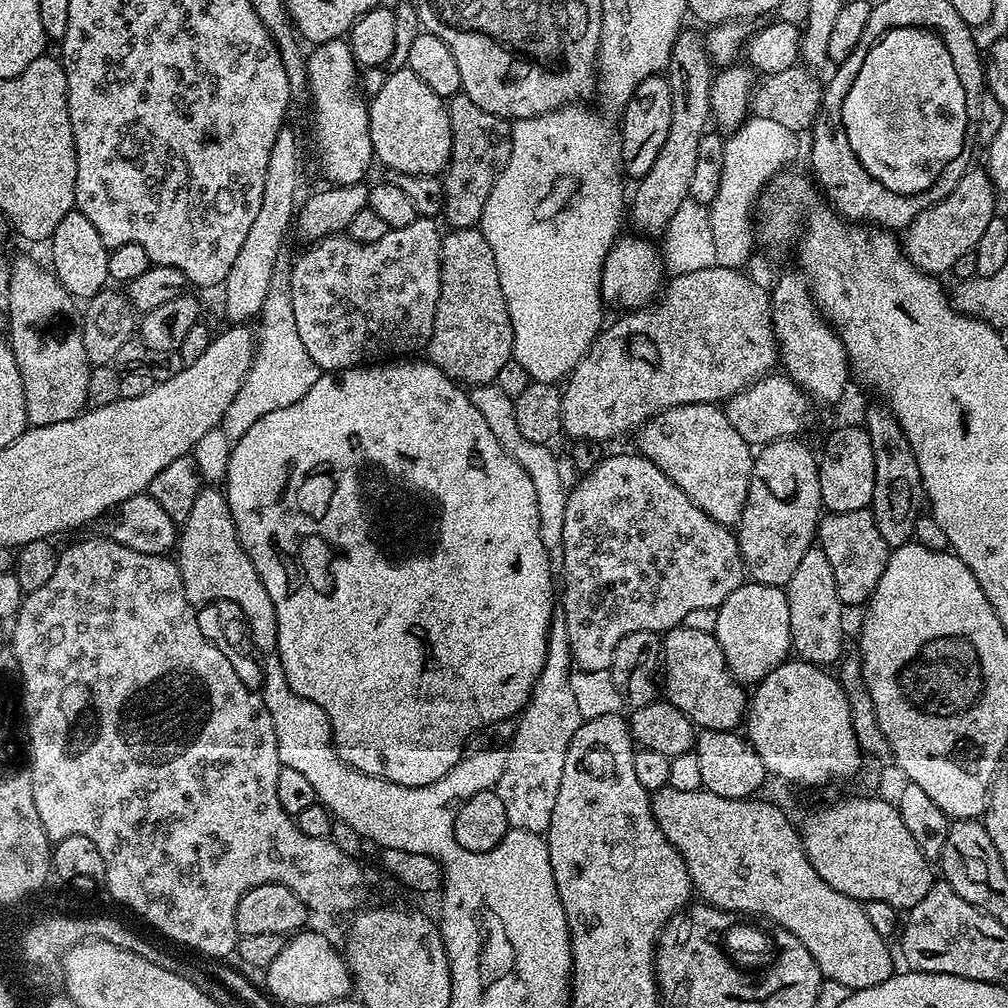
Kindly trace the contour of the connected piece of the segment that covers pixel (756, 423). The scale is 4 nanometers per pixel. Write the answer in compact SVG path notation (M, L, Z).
M769 374L756 380L726 404L730 426L734 426L734 430L738 430L738 434L742 434L742 438L746 438L746 442L753 446L799 437L800 431L808 424L808 393L797 386L788 375L776 375Z

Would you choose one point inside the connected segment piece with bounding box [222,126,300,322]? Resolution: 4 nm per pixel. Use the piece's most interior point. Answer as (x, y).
(244, 288)

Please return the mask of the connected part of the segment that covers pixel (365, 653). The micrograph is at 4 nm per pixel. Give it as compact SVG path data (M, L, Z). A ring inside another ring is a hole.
M404 358L399 362L376 362L371 366L344 368L341 372L321 374L318 382L314 382L314 386L310 386L310 390L306 390L306 394L302 394L302 398L298 398L294 406L286 406L286 410L270 410L266 418L258 418L258 422L254 422L254 426L250 426L250 430L246 430L246 434L242 434L242 438L233 443L226 481L226 495L236 523L236 533L250 562L254 562L254 570L258 570L258 578L262 578L262 586L266 586L266 594L270 594L270 602L274 602L274 614L278 614L276 652L282 662L282 670L286 670L286 682L294 690L294 694L322 706L332 727L332 742L336 745L336 753L343 763L349 764L362 774L382 776L398 786L430 786L438 782L438 778L445 776L465 755L464 743L475 728L519 717L528 704L534 682L544 665L548 627L554 611L554 573L546 550L542 546L542 538L538 538L538 501L534 499L534 485L530 483L530 477L526 475L526 470L522 470L522 466L518 466L518 462L514 462L514 458L506 454L506 450L502 450L498 438L494 438L490 426L486 426L486 421L482 419L482 414L478 414L474 402L470 402L468 392L430 362L416 359L420 358Z

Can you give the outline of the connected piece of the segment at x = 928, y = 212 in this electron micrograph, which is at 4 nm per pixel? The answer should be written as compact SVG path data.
M980 170L961 175L950 195L932 207L922 210L922 214L915 216L903 233L902 247L908 255L908 261L930 276L939 277L940 272L951 273L954 262L958 262L962 254L975 249L978 238L982 238L986 226L992 217L997 215L996 199L998 193L993 188L987 171Z

